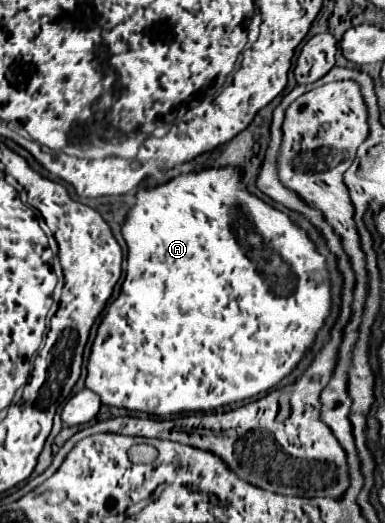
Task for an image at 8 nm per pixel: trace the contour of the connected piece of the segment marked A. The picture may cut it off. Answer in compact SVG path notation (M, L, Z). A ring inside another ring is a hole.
M224 165L202 171L190 171L176 175L168 183L140 189L136 193L136 203L130 207L124 219L122 237L128 245L124 289L120 287L118 299L108 305L108 313L104 313L102 317L98 335L92 345L92 355L88 361L88 379L86 379L86 387L92 389L102 399L104 405L164 417L164 415L176 415L180 411L212 411L228 403L256 397L258 393L268 393L300 365L306 351L316 341L316 333L324 327L326 319L332 313L332 283L330 283L330 295L328 291L324 291L326 287L322 285L322 281L330 281L326 257L318 251L316 243L308 237L308 233L304 233L304 229L296 225L284 211L268 205L266 201L262 201L260 197L256 197L246 189L244 171L238 167ZM298 279L304 279L306 291L298 291Z

